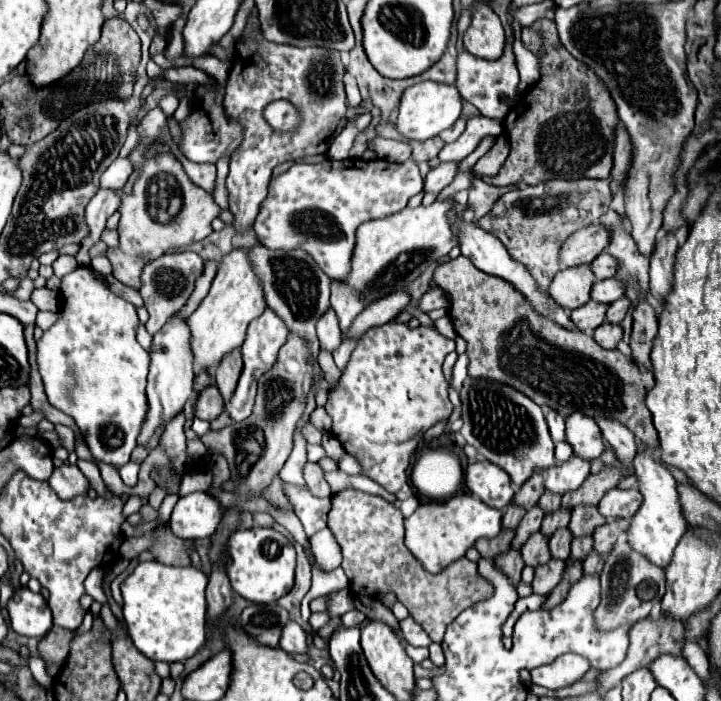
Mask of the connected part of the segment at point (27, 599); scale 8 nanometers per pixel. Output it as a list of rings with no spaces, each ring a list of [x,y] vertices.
[[[18,588],[8,602],[10,626],[26,638],[42,638],[52,628],[52,610],[40,594]]]

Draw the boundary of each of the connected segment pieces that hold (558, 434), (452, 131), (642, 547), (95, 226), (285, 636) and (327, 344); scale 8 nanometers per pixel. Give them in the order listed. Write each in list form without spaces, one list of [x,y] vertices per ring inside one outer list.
[[[548,410],[546,412],[546,420],[548,420],[548,426],[550,426],[550,434],[552,434],[552,440],[554,442],[564,442],[566,436],[564,436],[564,418],[558,416],[554,410]]]
[[[458,120],[452,128],[448,128],[448,130],[444,130],[444,132],[440,132],[440,138],[444,140],[444,144],[452,144],[452,142],[456,142],[458,140],[458,136],[464,132],[464,126],[466,126],[466,120]]]
[[[646,446],[634,458],[634,468],[640,480],[640,492],[644,496],[644,502],[640,510],[636,512],[636,516],[632,518],[632,524],[628,528],[628,544],[632,546],[632,550],[646,556],[652,564],[658,564],[660,568],[666,570],[666,566],[672,560],[672,552],[676,544],[686,532],[686,520],[680,510],[680,502],[676,494],[676,480],[672,472],[666,468],[666,464],[656,454],[658,454],[658,448]]]
[[[98,190],[94,198],[88,202],[84,210],[86,224],[90,228],[90,240],[98,240],[98,236],[104,232],[106,220],[118,210],[120,198],[114,194],[114,190]]]
[[[290,620],[290,624],[286,624],[286,626],[282,628],[280,648],[286,650],[286,652],[304,654],[304,652],[306,652],[306,632],[302,630],[302,626],[298,626],[296,622]]]
[[[332,308],[318,320],[316,332],[318,332],[318,340],[320,340],[320,348],[322,350],[334,352],[340,346],[342,334],[340,334],[338,320],[336,320],[336,314],[332,312]]]

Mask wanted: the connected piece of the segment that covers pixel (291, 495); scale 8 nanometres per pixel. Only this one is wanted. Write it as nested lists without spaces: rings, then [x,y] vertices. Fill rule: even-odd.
[[[286,484],[286,496],[294,506],[296,516],[300,518],[304,532],[308,536],[326,528],[326,514],[330,512],[330,498],[314,498],[310,490]]]

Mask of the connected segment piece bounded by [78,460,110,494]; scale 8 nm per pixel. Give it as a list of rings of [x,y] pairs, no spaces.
[[[78,460],[78,468],[82,470],[82,474],[90,480],[90,484],[96,488],[96,492],[100,494],[110,494],[108,492],[108,488],[104,486],[104,480],[102,480],[102,476],[100,476],[100,470],[98,470],[98,466],[94,464],[94,462],[90,462],[90,460]]]

